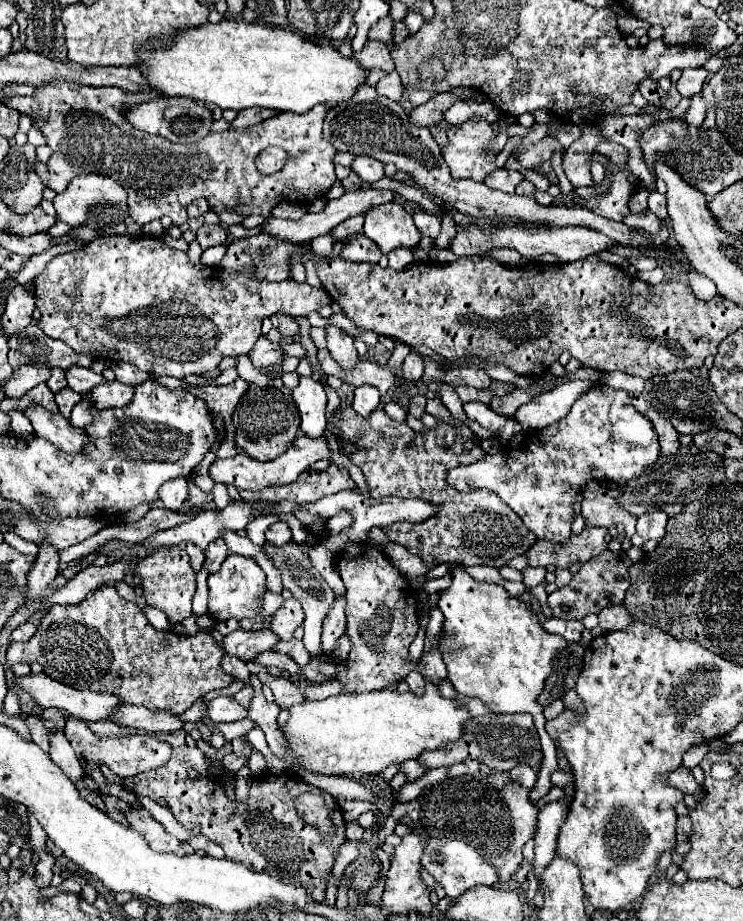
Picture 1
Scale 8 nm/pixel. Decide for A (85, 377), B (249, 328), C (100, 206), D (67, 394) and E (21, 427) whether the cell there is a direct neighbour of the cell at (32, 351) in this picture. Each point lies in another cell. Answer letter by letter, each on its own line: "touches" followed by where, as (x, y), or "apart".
A: touches (78, 366)
B: touches (63, 342)
C: apart
D: apart
E: apart

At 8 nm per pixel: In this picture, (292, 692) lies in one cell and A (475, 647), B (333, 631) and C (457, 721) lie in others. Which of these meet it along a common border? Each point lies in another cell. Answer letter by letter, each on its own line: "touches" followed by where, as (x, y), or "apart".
A: apart
B: apart
C: touches (296, 704)

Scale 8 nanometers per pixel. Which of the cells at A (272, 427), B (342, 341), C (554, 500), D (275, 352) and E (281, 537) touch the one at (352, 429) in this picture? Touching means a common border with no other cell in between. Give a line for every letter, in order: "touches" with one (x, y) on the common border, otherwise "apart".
A: apart
B: apart
C: touches (489, 491)
D: apart
E: apart

